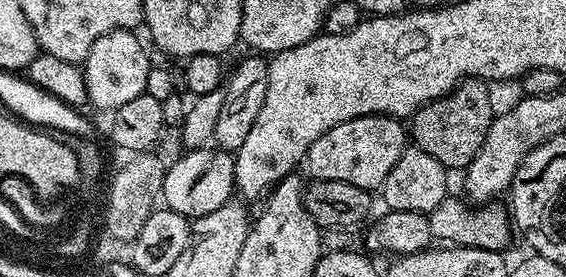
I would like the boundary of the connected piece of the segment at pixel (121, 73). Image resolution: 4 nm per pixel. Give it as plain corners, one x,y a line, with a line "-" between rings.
112,31
91,45
89,56
83,64
85,84
89,103
101,111
115,112
119,105
127,105
127,101
145,94
151,60
144,45
135,36
136,34
127,31

